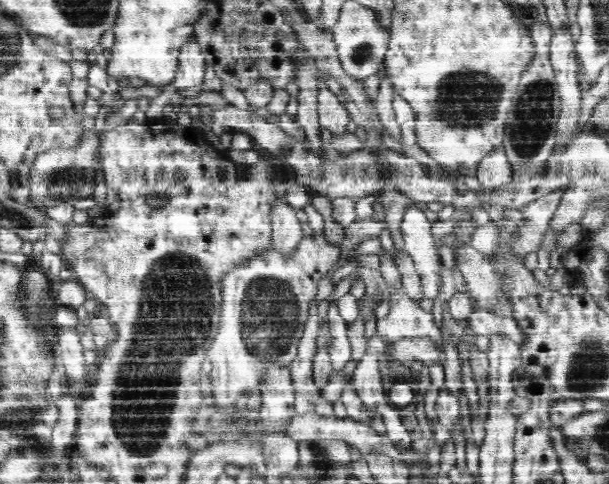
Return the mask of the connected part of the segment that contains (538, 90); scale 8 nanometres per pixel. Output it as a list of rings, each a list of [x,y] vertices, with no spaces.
[[[533,20],[531,22],[531,30],[535,30],[535,42],[539,44],[539,48],[537,48],[539,56],[535,57],[534,65],[523,74],[518,91],[512,98],[512,109],[508,114],[506,132],[504,134],[505,150],[507,150],[506,156],[508,159],[508,175],[513,180],[531,178],[531,176],[537,176],[541,172],[541,168],[545,166],[545,160],[555,150],[555,142],[558,136],[558,120],[562,110],[555,70],[553,69],[553,62],[549,58],[549,42],[551,42],[551,36],[553,36],[553,28],[547,22]]]

